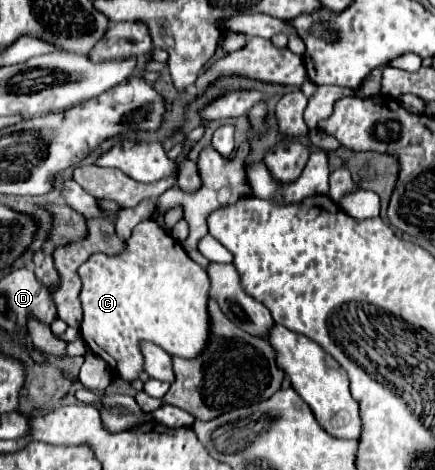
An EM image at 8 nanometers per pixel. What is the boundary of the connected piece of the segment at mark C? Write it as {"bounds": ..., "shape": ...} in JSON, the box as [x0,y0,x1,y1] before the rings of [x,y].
{"bounds":[78,221,210,381],"shape":[[[142,221],[134,227],[132,237],[126,241],[126,251],[122,255],[110,257],[104,253],[94,253],[78,269],[82,279],[80,303],[82,303],[82,339],[90,351],[102,357],[116,377],[124,381],[136,381],[144,373],[144,357],[140,353],[140,343],[148,341],[166,349],[174,357],[196,359],[204,353],[210,341],[210,319],[208,319],[208,273],[194,263],[178,241],[166,235],[156,221]]]}

